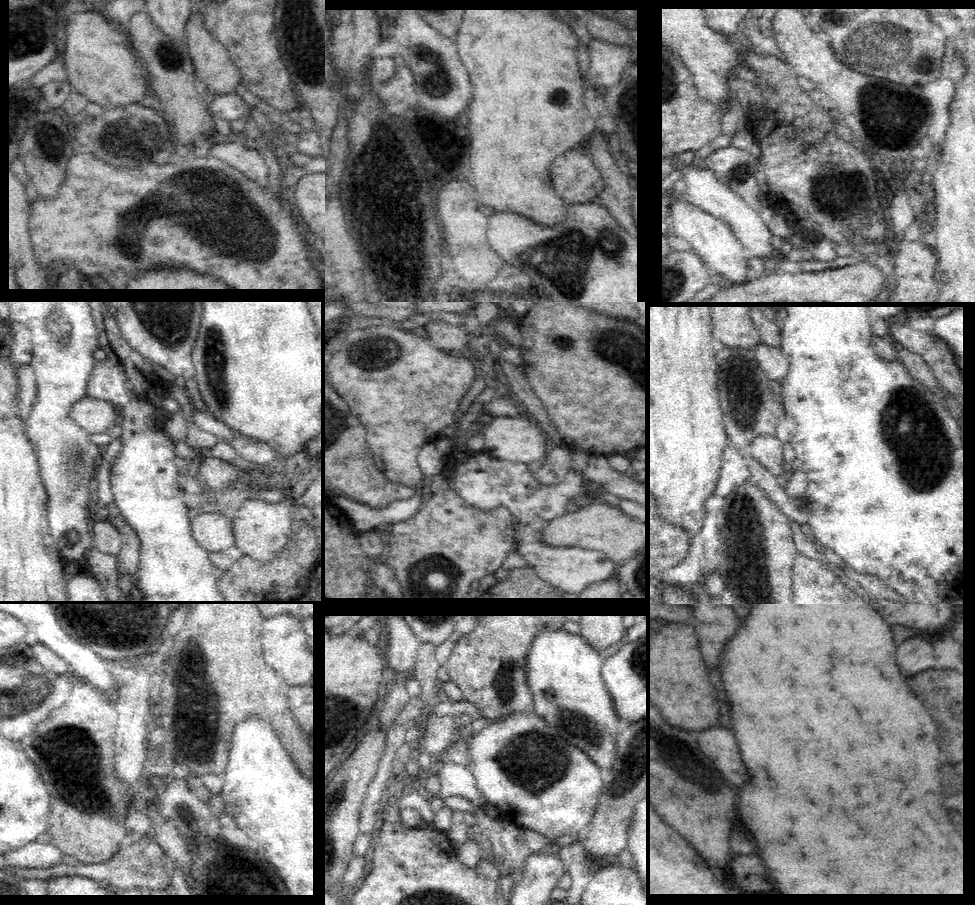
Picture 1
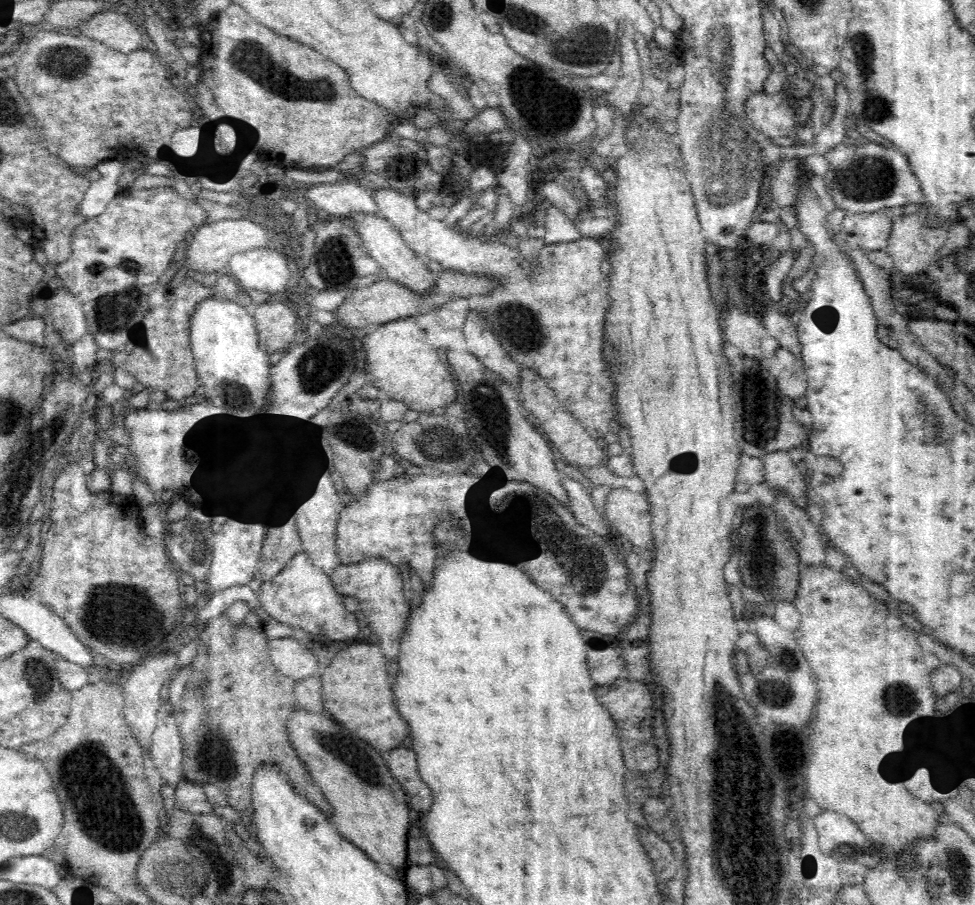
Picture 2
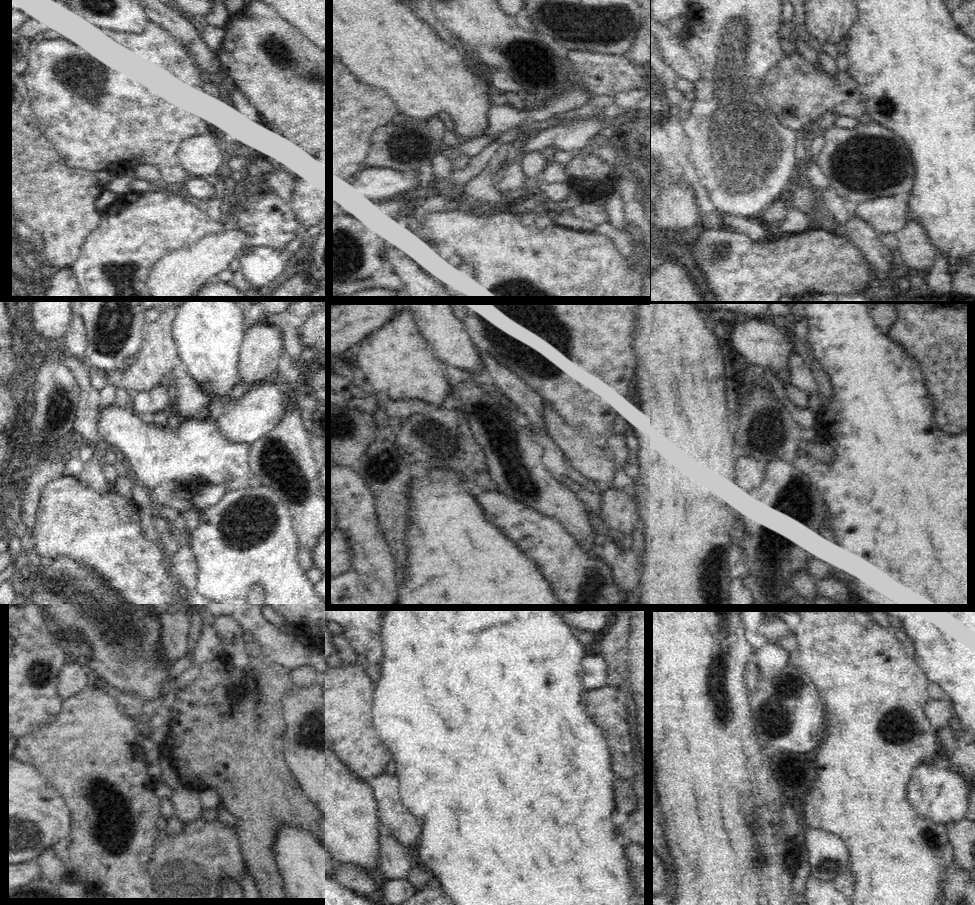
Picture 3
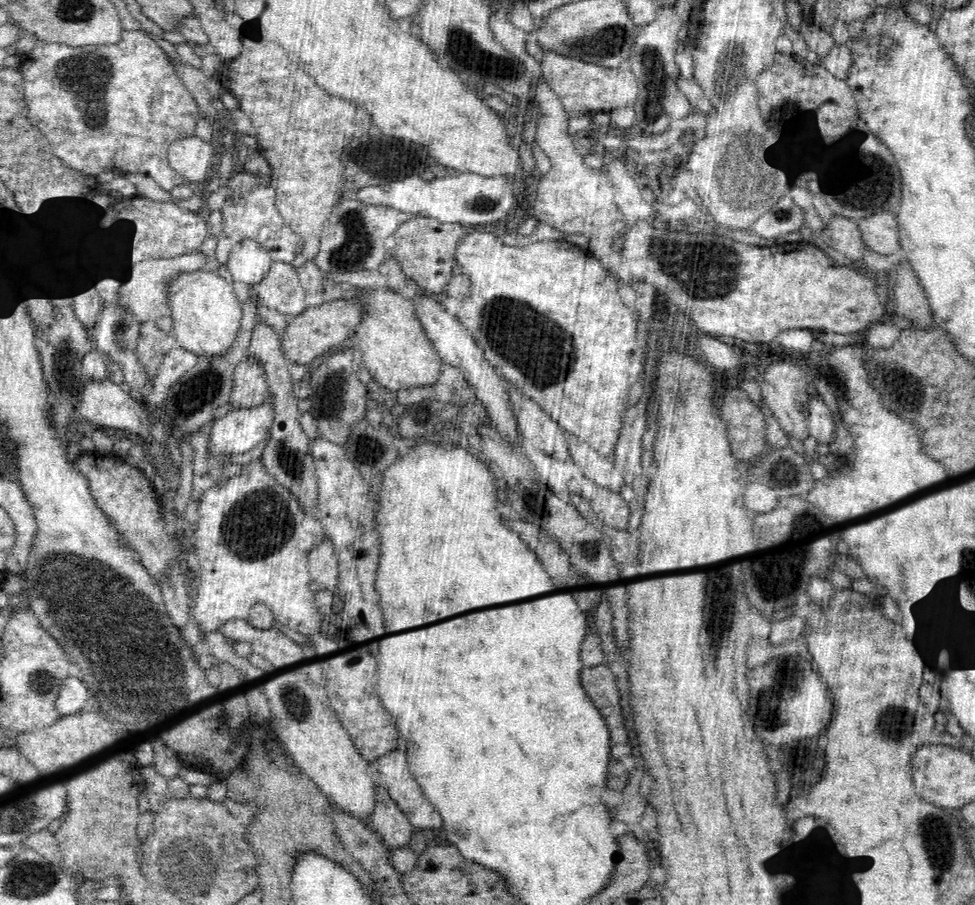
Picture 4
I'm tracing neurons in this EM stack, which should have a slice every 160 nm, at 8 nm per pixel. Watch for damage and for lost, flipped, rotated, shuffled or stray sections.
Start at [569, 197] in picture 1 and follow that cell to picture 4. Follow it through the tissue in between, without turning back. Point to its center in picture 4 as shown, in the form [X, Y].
[945, 777]

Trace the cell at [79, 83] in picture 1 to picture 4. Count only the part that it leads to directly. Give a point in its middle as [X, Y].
[394, 352]

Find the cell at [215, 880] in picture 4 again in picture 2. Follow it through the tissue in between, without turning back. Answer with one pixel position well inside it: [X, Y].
[167, 871]

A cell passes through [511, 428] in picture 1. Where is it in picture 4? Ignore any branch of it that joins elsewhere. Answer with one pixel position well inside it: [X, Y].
[192, 158]

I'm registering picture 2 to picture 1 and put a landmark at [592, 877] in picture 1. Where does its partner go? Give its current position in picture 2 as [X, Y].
[272, 563]

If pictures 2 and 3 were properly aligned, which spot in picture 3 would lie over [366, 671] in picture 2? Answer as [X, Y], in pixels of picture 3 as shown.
[354, 687]

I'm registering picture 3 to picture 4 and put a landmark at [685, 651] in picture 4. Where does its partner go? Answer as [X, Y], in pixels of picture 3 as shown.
[688, 673]

